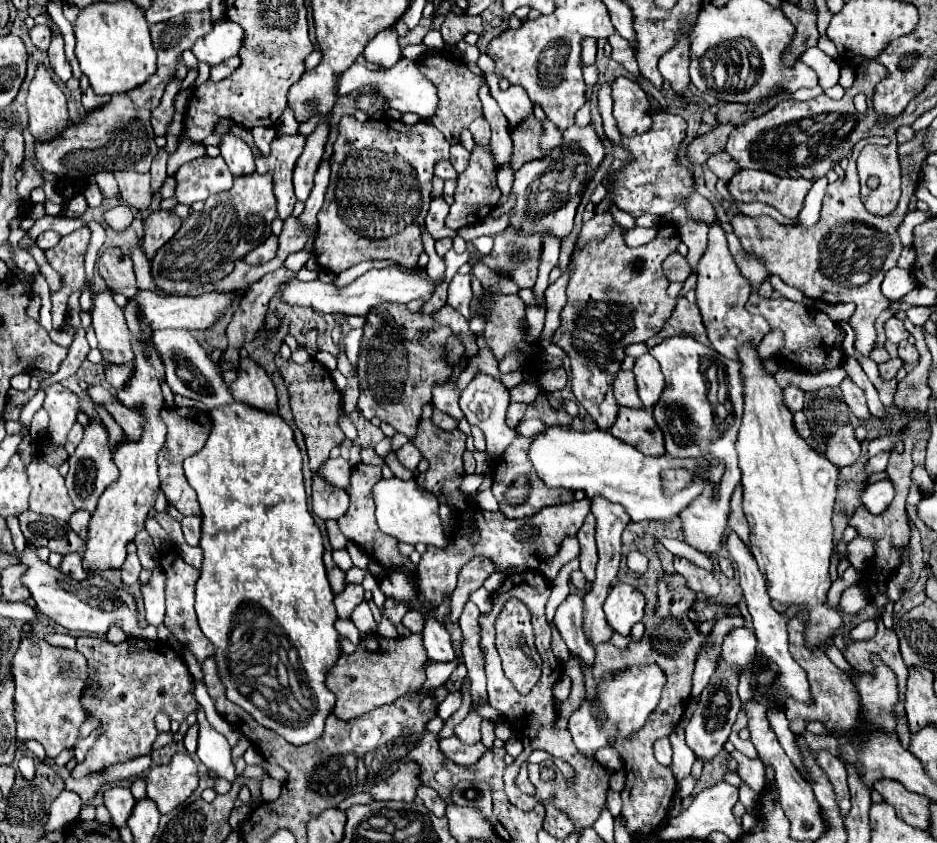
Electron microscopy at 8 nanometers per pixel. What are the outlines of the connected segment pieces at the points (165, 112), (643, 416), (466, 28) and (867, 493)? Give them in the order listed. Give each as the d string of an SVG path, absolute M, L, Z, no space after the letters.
M172 80L170 84L168 84L168 88L164 90L164 96L162 96L162 102L160 102L160 106L156 108L156 110L152 110L152 128L154 128L154 132L158 134L158 136L164 136L166 134L166 128L168 128L168 124L170 124L170 120L172 120L172 114L174 114L174 96L178 94L178 90L180 90L180 80Z
M620 408L620 416L616 418L616 424L610 428L610 432L618 440L640 448L640 452L644 452L646 456L666 454L664 434L656 424L652 412L644 408Z
M450 12L442 22L442 38L446 44L458 44L468 32L476 32L476 34L484 32L480 16L472 18L472 16L458 16Z
M880 480L866 486L860 494L860 504L874 514L882 514L894 500L894 486L890 480Z

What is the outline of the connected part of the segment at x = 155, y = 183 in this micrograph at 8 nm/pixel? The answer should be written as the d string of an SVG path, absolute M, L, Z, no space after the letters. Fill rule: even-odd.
M164 150L158 152L158 156L154 158L152 162L152 168L150 168L150 174L152 174L152 194L156 194L166 178L166 160L168 160L168 154Z

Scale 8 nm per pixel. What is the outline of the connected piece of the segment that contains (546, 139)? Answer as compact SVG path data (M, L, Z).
M544 120L544 126L546 126L546 132L542 136L542 150L550 152L552 148L562 144L562 132L558 128L552 128L552 124L548 124L548 120Z

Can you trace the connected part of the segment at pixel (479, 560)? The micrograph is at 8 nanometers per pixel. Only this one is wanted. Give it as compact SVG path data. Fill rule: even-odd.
M474 556L462 568L462 572L458 574L458 586L452 592L452 612L448 616L452 622L458 622L460 614L464 610L464 604L470 600L470 594L474 590L478 590L492 572L498 572L498 568L494 566L492 560L488 560L484 556Z

